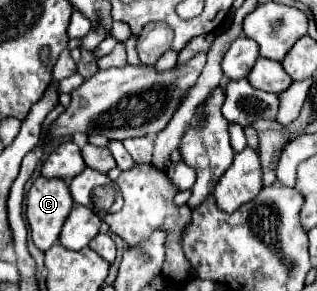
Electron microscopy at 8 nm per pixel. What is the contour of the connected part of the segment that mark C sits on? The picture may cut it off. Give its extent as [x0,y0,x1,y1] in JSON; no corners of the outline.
[27,176,73,252]

